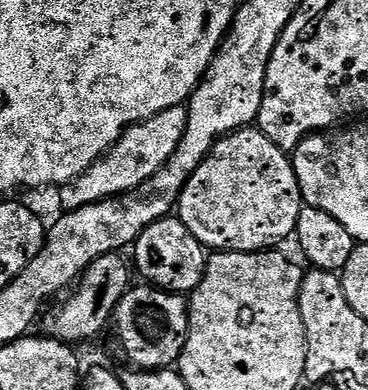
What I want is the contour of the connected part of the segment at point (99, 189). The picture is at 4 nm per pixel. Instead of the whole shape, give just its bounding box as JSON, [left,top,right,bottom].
[59,106,187,211]

